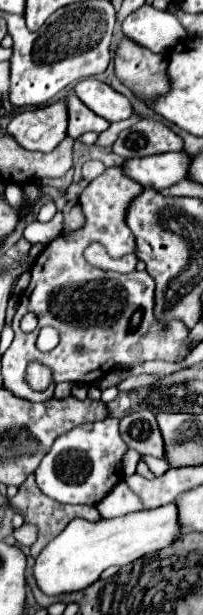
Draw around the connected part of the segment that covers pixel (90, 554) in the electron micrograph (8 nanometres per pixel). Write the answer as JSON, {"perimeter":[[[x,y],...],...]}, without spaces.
{"perimeter":[[[166,504],[156,510],[136,512],[112,520],[72,520],[60,536],[56,536],[36,558],[32,576],[36,586],[48,596],[60,596],[66,592],[80,592],[94,584],[98,576],[110,566],[126,566],[144,554],[156,552],[172,544],[182,532],[178,524],[176,504]]]}

